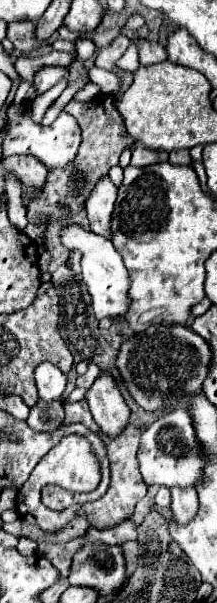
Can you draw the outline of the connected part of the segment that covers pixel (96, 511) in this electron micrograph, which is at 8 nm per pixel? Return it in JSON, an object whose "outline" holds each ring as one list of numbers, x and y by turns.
{"outline":[[128,425,124,429,124,433,120,433,114,439,102,435,102,441,108,447,108,459,110,459,110,469,112,469,110,489,98,501,86,503,86,505,78,505,78,513,86,513,88,519,90,519,90,523,96,529,110,529,116,523,120,523,122,519,130,517,134,513,136,503,146,495,148,485,144,483,144,479,142,479,142,475,138,471,138,459,136,459,136,451,138,451,138,445,140,445,140,435,142,435,142,429,136,427,136,425]]}

